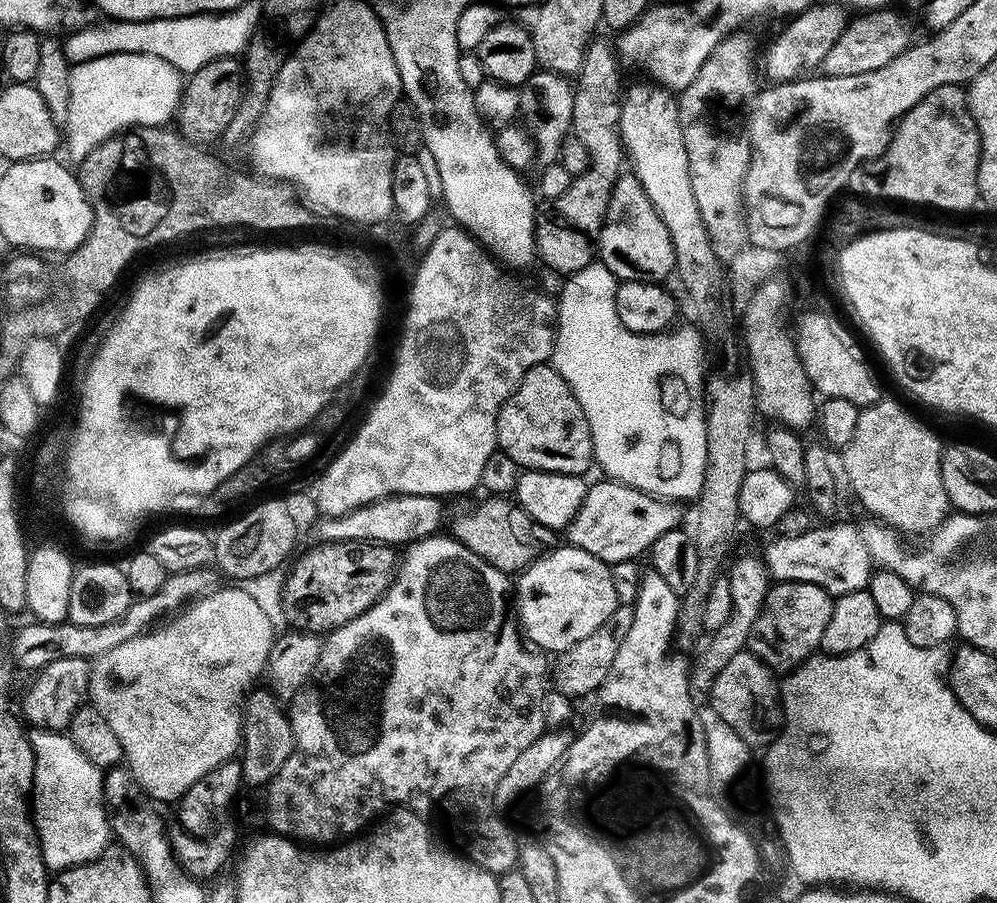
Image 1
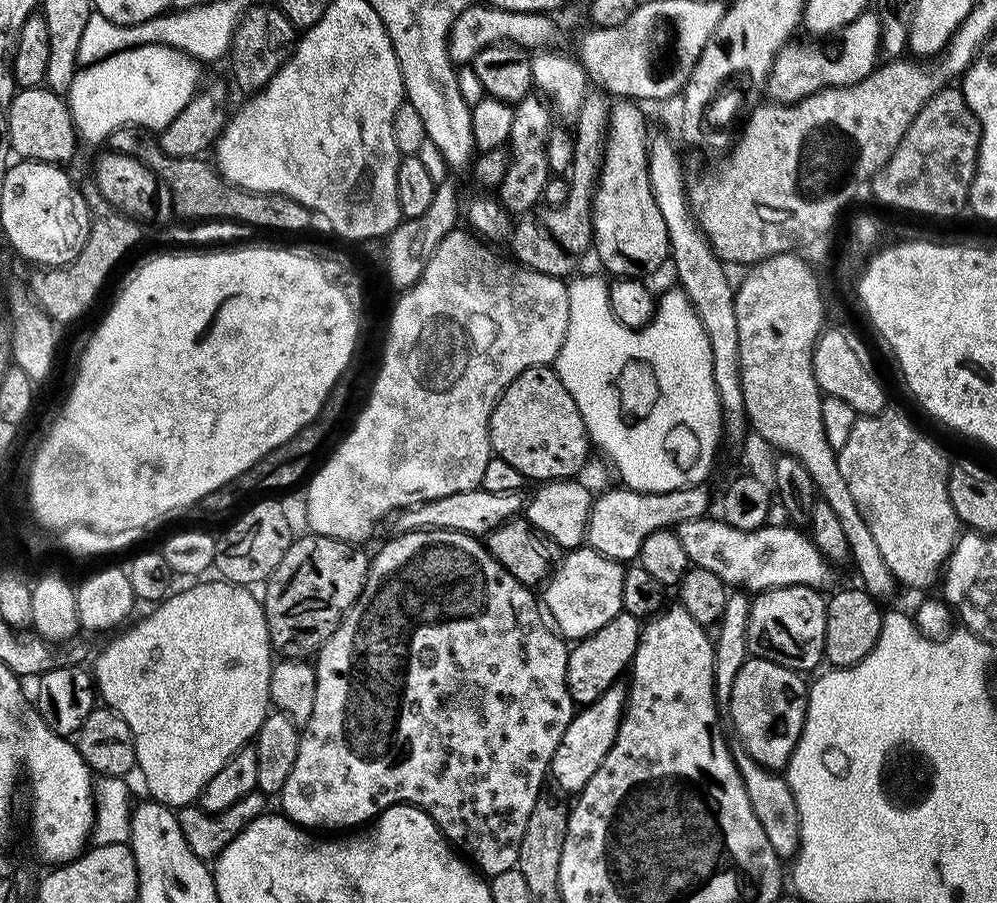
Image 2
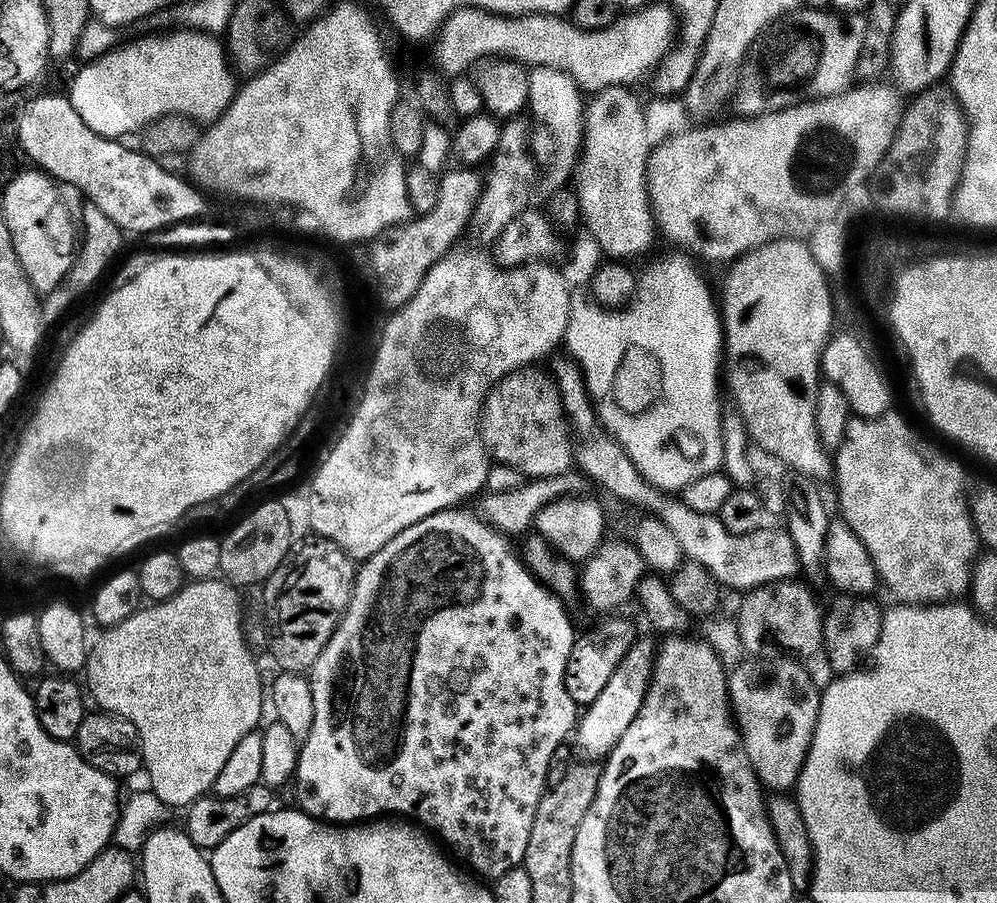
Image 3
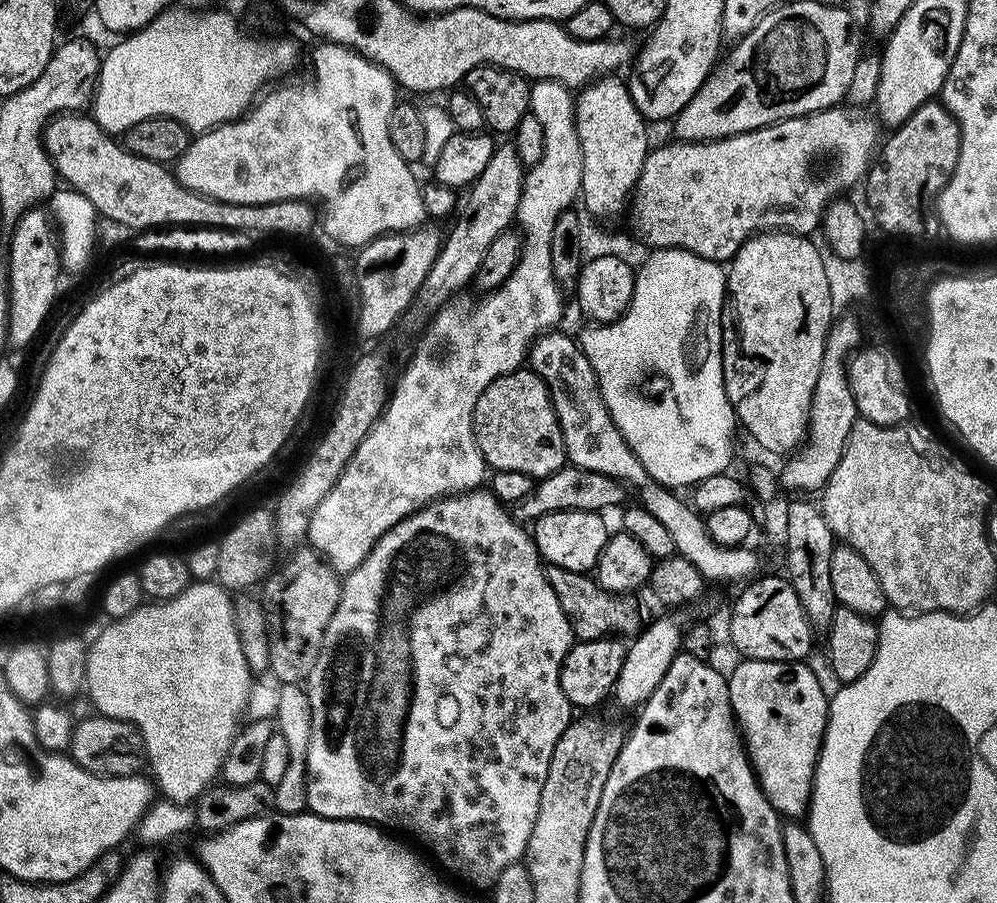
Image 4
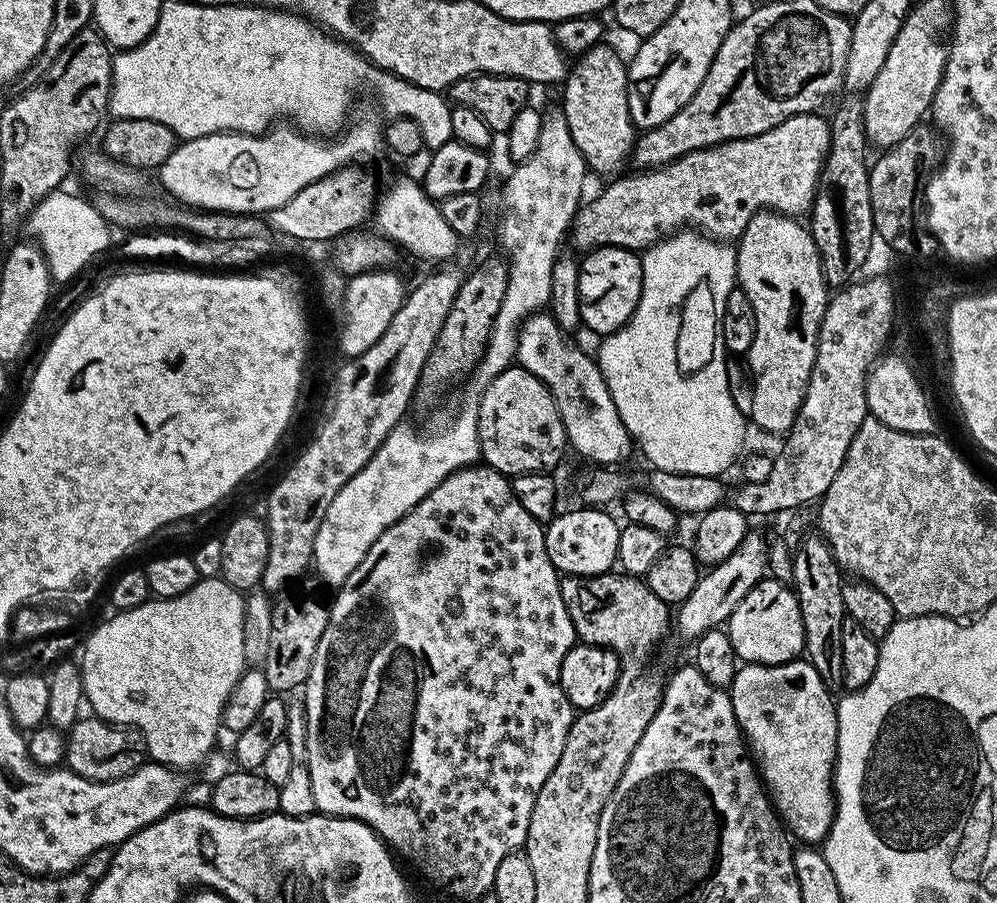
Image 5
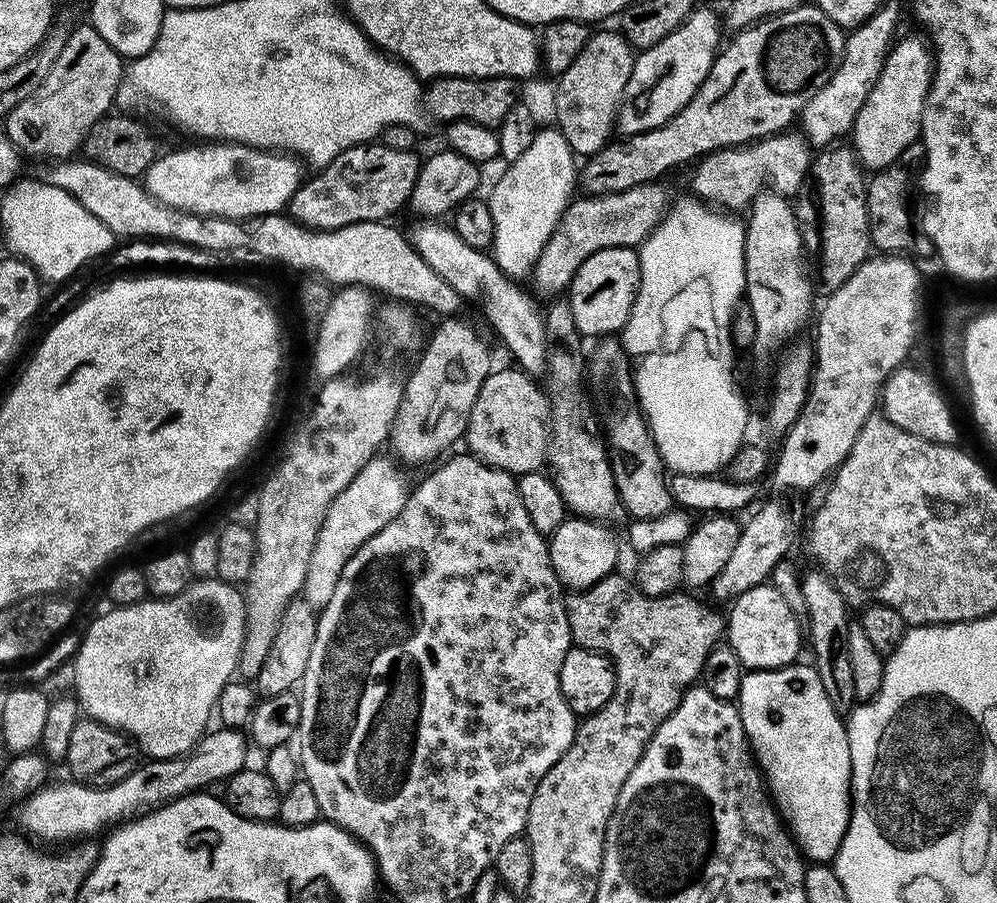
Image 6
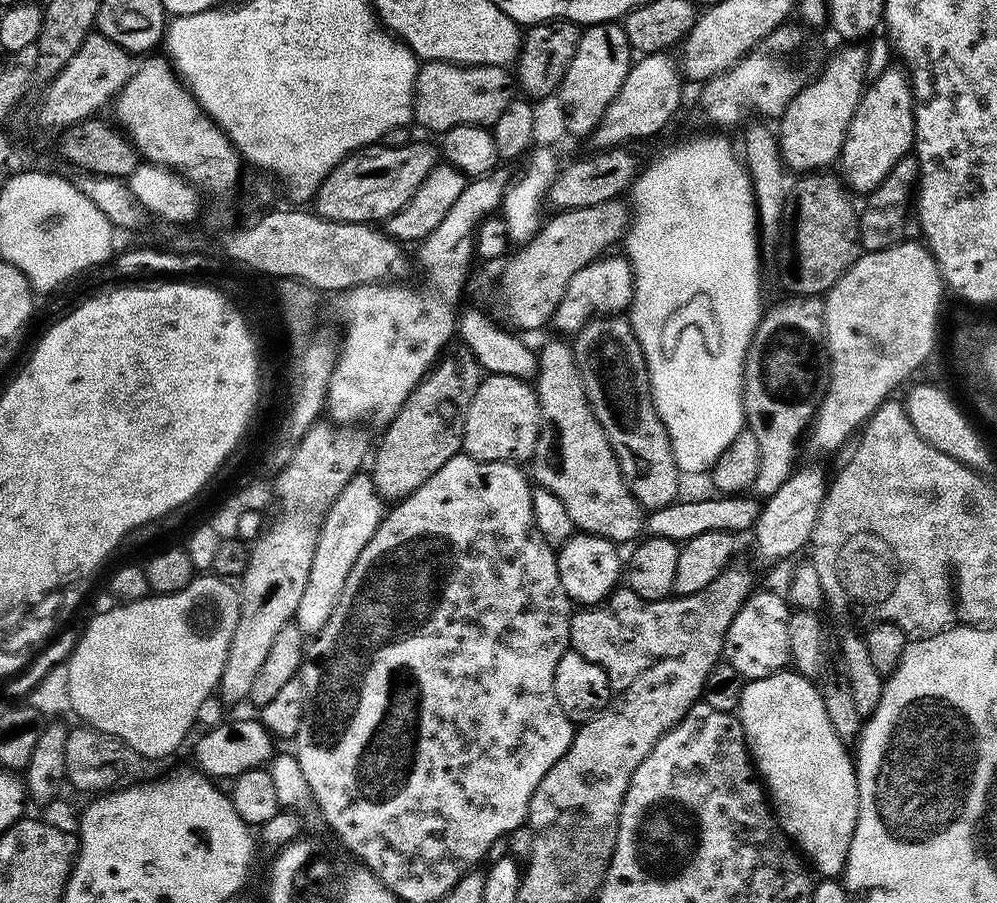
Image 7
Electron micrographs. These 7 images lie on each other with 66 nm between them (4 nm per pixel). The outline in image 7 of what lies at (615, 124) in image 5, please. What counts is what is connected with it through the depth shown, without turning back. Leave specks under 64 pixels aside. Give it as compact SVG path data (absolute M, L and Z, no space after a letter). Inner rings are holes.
M608 21L606 23L587 25L580 35L574 58L567 67L566 74L557 88L565 128L572 137L589 137L596 128L601 114L621 89L634 60L634 53L629 46L623 25Z

